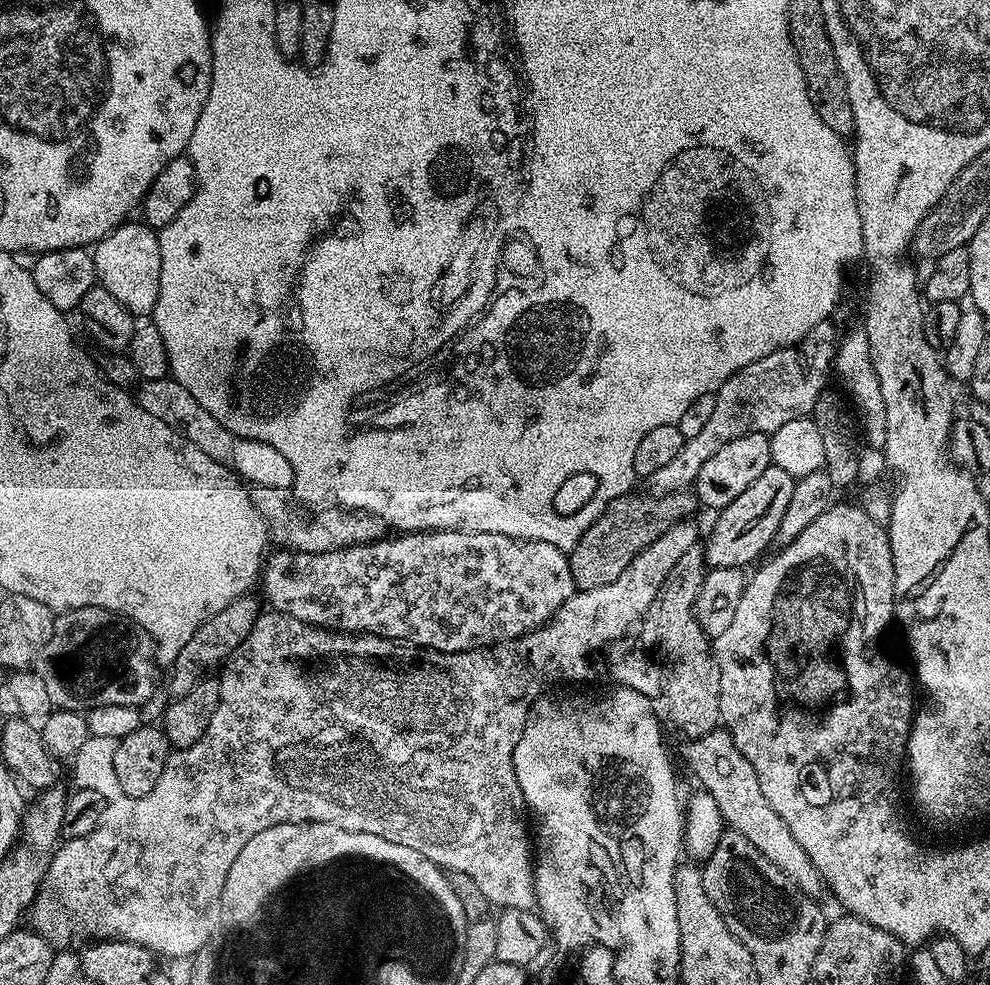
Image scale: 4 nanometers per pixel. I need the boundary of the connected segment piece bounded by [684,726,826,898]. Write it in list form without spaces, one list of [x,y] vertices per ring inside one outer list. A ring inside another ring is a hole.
[[[717,726],[710,732],[689,739],[684,748],[684,760],[688,763],[690,771],[696,775],[696,780],[703,791],[710,793],[714,802],[718,802],[720,817],[725,820],[727,827],[731,831],[742,834],[750,843],[762,850],[766,858],[787,880],[791,880],[802,894],[816,898],[819,892],[825,891],[824,879],[820,876],[820,871],[810,862],[810,854],[798,846],[794,834],[790,834],[790,826],[778,818],[778,810],[766,802],[766,794],[762,794],[762,786],[758,786],[758,774],[754,774],[754,766],[746,762],[742,750],[734,746],[734,738],[723,727]]]

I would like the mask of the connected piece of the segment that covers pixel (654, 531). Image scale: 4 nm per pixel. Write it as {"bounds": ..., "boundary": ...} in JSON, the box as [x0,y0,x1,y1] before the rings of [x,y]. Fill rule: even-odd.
{"bounds":[568,490,698,592],"boundary":[[[692,490],[671,492],[665,496],[636,495],[614,498],[614,502],[606,506],[604,513],[589,523],[582,538],[578,538],[578,542],[568,553],[570,572],[577,589],[589,592],[622,578],[622,570],[626,570],[626,566],[630,566],[630,562],[634,562],[634,558],[638,558],[638,554],[646,550],[646,546],[658,542],[658,538],[662,538],[662,534],[666,534],[670,526],[695,517],[696,508],[698,509],[696,494]]]}

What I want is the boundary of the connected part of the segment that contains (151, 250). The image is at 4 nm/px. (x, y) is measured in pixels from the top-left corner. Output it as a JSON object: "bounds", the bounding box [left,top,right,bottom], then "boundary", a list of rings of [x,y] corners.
{"bounds":[92,222,162,318],"boundary":[[[125,222],[119,228],[115,228],[109,236],[103,236],[97,240],[92,252],[92,261],[96,267],[96,279],[99,287],[110,290],[126,310],[130,310],[137,318],[151,317],[154,306],[158,302],[158,286],[162,278],[162,254],[160,253],[160,238],[153,229],[143,222]]]}

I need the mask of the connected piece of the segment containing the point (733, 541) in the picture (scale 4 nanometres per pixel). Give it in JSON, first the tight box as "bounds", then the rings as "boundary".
{"bounds":[702,463,796,568],"boundary":[[[772,463],[766,470],[762,470],[757,480],[750,482],[750,486],[746,486],[746,490],[742,490],[742,494],[738,494],[738,498],[730,502],[730,506],[719,509],[717,516],[720,517],[712,524],[708,545],[703,545],[702,548],[705,561],[713,568],[744,568],[751,560],[759,561],[769,551],[768,543],[771,545],[775,541],[778,522],[782,522],[782,514],[786,514],[786,505],[790,503],[795,486],[796,480],[777,464]]]}

